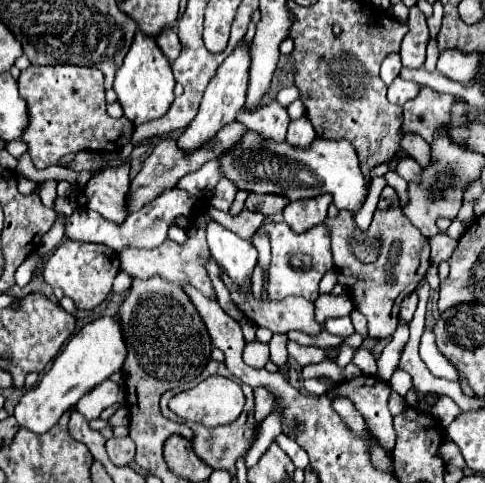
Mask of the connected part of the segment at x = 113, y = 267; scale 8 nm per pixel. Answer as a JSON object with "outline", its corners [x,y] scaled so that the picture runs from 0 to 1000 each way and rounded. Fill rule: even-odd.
{"outline":[[[128,499],[91,549],[91,578],[99,590],[124,594],[132,611],[157,627],[161,640],[194,640],[223,615],[231,582],[243,569],[243,561],[247,561],[247,532],[235,516],[198,503]]]}

